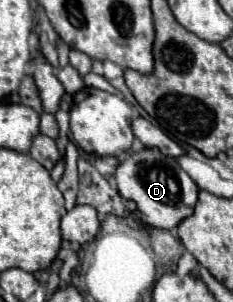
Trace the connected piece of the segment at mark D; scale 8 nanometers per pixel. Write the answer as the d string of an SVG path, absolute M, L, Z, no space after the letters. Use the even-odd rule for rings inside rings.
M149 148L125 156L115 172L115 182L119 194L125 200L133 200L137 204L137 218L153 228L177 228L183 218L189 218L193 214L199 196L197 184L175 162L175 158L167 158L159 150Z

